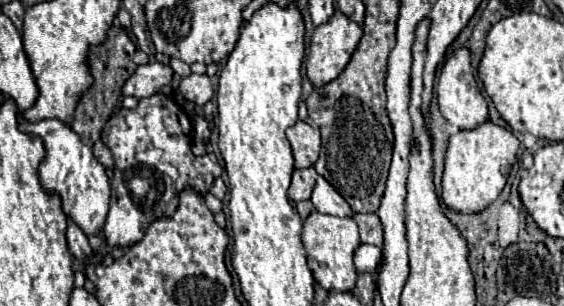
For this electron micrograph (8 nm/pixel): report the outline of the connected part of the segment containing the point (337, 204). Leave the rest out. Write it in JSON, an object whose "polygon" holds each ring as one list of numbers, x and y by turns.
{"polygon":[[322,176,316,180,314,192,312,192,312,204,322,214,330,214,330,216,352,216,352,210,346,204,346,200]]}

